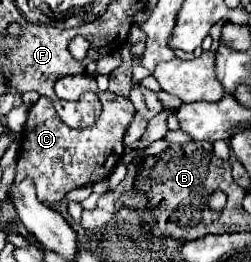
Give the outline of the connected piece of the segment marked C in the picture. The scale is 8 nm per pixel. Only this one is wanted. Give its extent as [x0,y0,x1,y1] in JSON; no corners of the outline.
[16,91,136,203]

